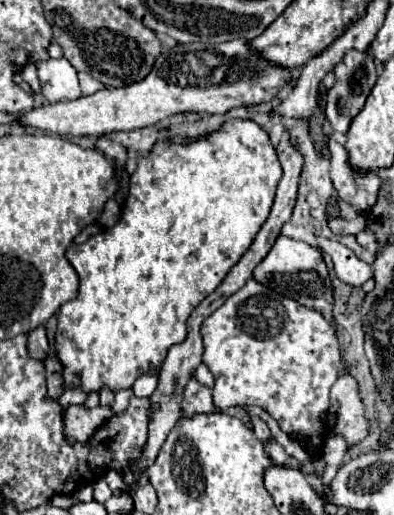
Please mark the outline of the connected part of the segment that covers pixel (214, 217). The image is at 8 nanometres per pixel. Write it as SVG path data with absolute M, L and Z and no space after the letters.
M229 119L225 121L217 131L203 135L191 143L169 143L169 141L157 141L149 155L141 155L137 159L137 169L131 175L129 181L129 195L123 205L121 219L107 229L105 233L97 233L89 237L85 243L69 245L67 249L67 259L69 263L73 261L73 267L79 275L79 295L65 303L59 309L59 329L57 329L57 357L63 363L63 377L65 385L81 385L85 393L89 391L99 391L103 385L111 387L113 391L117 389L127 389L133 387L135 379L143 373L157 373L161 369L163 359L167 357L167 351L171 345L181 343L187 337L187 317L191 311L209 295L213 293L219 283L225 279L229 269L243 257L243 253L249 249L253 243L257 231L269 217L273 199L275 199L275 189L281 179L281 165L275 153L275 147L269 139L269 135L251 119Z

